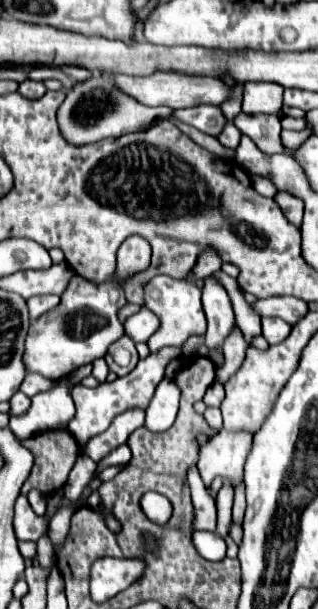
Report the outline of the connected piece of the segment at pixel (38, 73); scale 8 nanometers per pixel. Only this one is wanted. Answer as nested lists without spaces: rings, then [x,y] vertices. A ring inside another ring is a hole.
[[[34,67],[28,72],[28,79],[31,80],[44,81],[51,78],[58,79],[67,91],[74,86],[63,72],[54,67]]]

